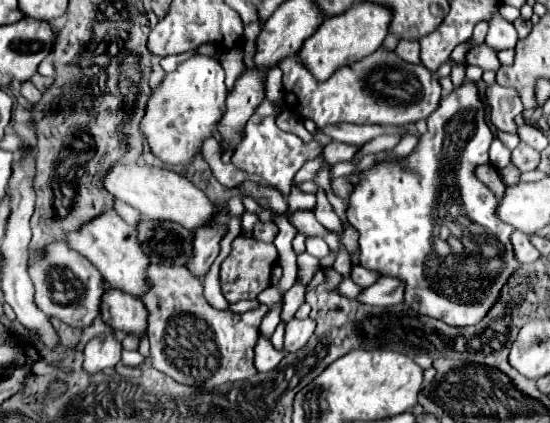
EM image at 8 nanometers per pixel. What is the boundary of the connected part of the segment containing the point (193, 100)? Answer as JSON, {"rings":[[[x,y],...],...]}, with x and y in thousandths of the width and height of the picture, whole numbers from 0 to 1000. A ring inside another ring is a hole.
{"rings":[[[347,132],[329,147],[318,170],[300,175],[296,194],[275,213],[253,307],[293,383],[344,392],[365,359],[369,336],[395,307],[395,288],[409,270],[409,236],[413,203],[402,151],[384,132]]]}

